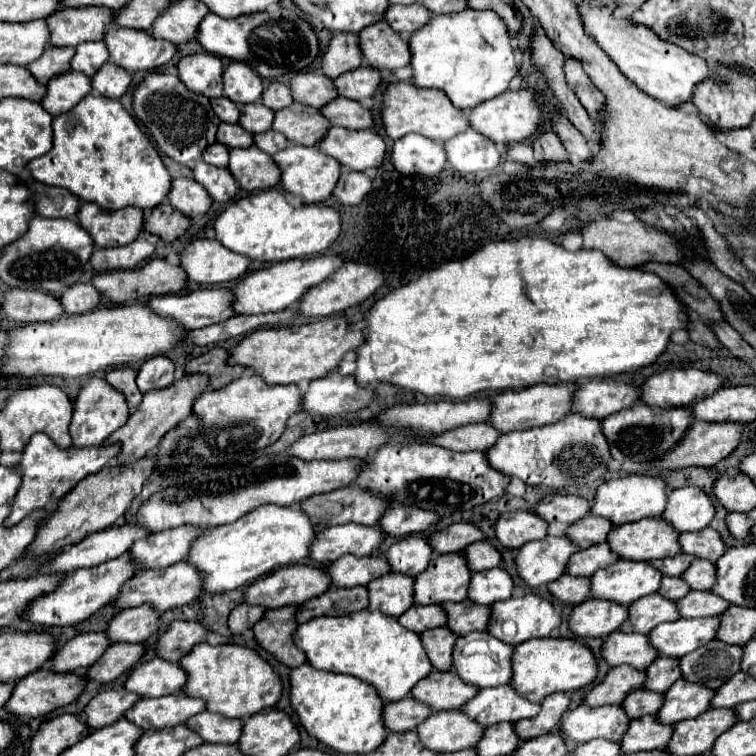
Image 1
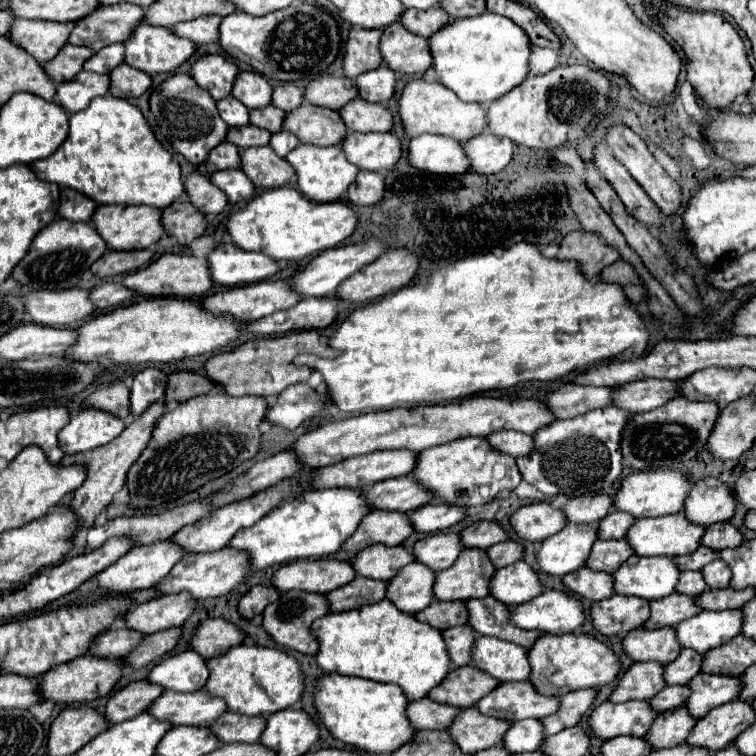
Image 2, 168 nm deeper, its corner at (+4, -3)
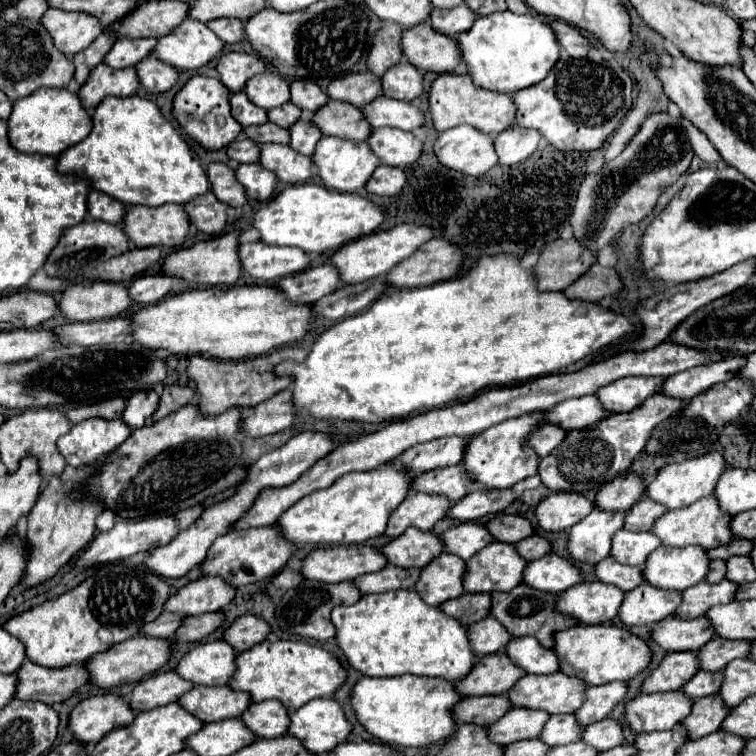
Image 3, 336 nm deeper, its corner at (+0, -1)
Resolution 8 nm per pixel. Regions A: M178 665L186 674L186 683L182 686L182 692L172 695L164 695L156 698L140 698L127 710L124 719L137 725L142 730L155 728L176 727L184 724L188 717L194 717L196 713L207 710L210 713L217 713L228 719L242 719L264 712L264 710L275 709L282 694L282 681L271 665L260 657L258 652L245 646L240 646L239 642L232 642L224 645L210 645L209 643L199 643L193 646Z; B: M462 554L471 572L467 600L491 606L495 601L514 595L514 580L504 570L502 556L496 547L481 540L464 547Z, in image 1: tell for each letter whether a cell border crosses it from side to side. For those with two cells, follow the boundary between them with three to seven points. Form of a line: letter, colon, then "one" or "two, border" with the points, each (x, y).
A: two, border (181, 692), (188, 696), (199, 697), (203, 701), (205, 709)
B: two, border (502, 565), (486, 568), (471, 572)

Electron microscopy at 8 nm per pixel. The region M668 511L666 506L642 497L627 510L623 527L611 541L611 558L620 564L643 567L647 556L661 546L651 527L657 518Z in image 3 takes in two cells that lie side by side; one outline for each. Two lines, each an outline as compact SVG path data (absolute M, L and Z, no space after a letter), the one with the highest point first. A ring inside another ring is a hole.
M642 497L639 502L627 510L623 527L631 532L651 531L651 527L657 518L668 511L666 506L653 502L650 498Z
M620 529L612 538L610 555L620 564L643 567L647 556L661 545L659 538L651 531Z

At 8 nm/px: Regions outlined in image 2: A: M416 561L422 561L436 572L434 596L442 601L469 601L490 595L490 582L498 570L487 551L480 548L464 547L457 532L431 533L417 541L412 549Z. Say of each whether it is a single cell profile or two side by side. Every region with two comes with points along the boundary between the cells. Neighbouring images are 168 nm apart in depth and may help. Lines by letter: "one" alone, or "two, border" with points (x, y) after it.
A: two, border (464, 547), (458, 558), (451, 565), (436, 573)

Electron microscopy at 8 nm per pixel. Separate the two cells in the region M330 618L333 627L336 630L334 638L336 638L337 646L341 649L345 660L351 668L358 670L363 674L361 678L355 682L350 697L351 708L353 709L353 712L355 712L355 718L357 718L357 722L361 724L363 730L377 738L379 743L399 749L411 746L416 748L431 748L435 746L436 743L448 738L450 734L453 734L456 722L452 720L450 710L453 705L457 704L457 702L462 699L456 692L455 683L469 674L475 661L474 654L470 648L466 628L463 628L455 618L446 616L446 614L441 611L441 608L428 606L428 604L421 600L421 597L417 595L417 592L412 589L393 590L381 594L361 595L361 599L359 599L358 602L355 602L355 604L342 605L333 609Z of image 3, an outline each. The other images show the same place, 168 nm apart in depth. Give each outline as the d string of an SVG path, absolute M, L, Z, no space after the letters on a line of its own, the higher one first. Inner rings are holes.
M412 589L393 590L381 594L361 595L355 604L333 609L331 622L336 630L337 646L351 668L369 677L392 677L411 674L428 678L457 681L469 674L475 657L470 648L468 632L455 620L446 616L441 608L428 606Z
M411 674L392 677L369 677L362 675L355 682L351 692L351 708L355 712L357 722L371 736L387 746L404 749L408 747L431 748L453 734L456 722L450 714L451 707L462 699L457 694L455 683L443 678L412 676Z

